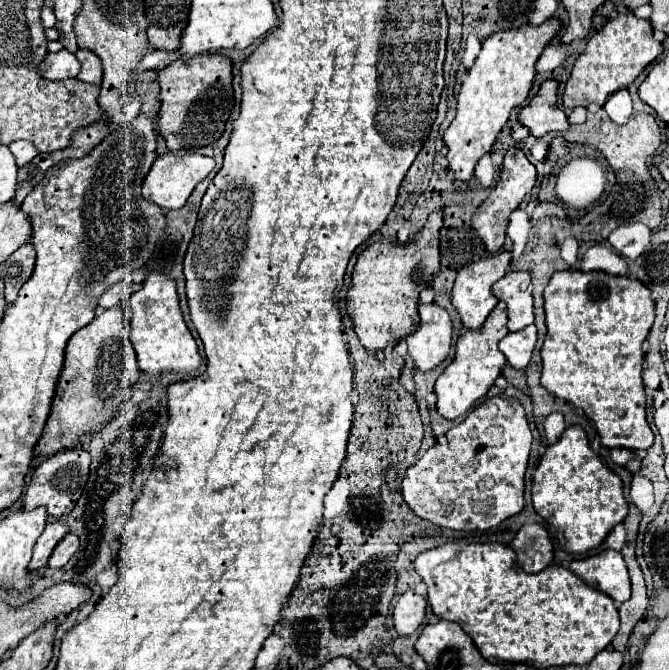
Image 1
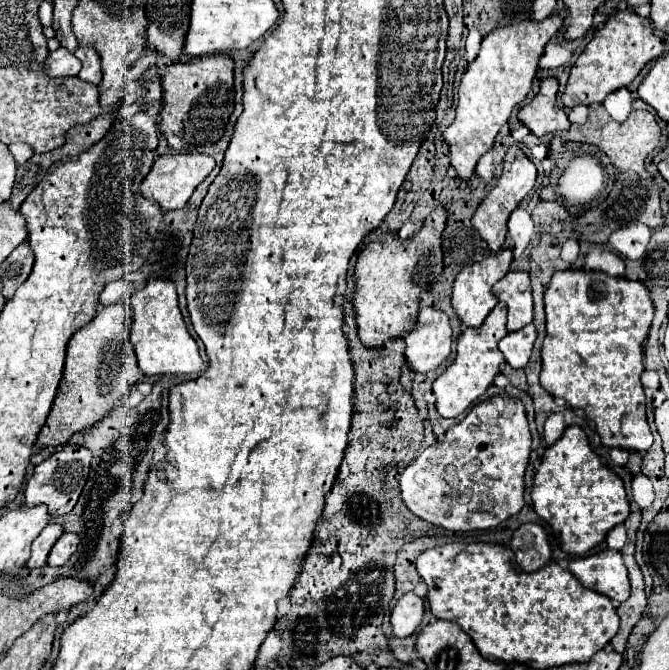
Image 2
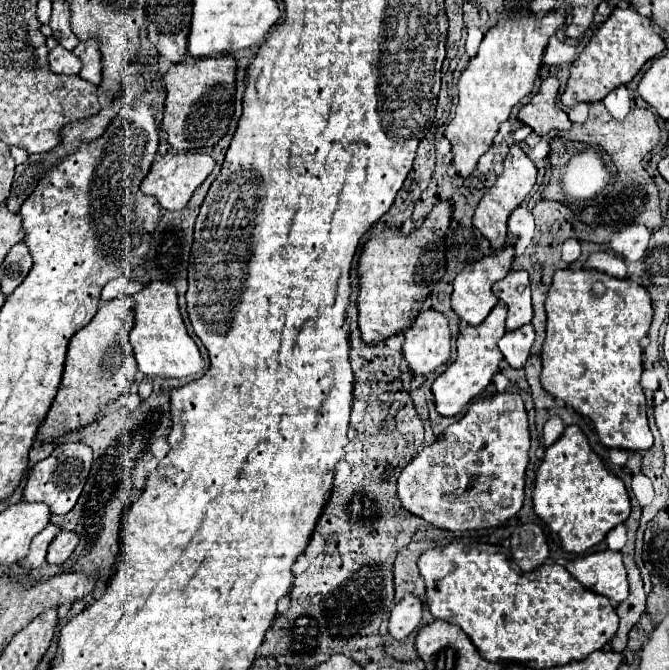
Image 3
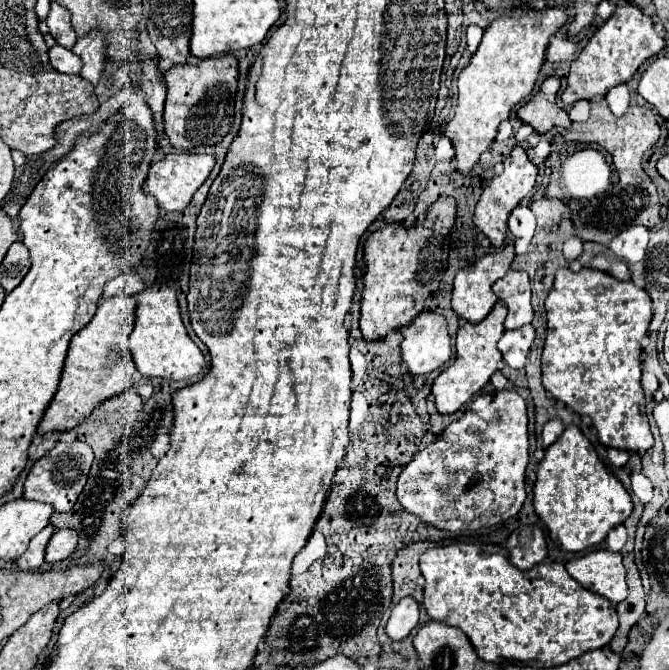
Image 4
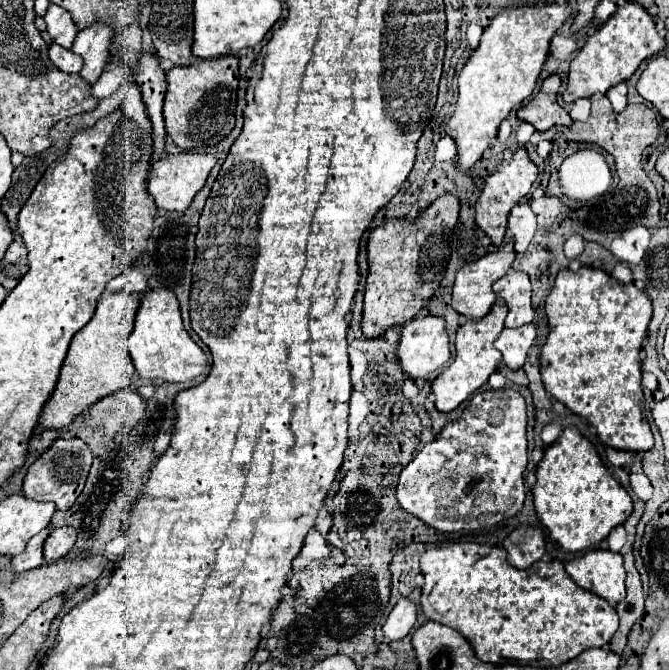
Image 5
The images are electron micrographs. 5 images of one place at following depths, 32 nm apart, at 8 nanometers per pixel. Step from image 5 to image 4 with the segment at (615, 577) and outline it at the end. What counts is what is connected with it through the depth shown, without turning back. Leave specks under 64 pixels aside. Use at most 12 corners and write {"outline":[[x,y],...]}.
{"outline":[[596,550],[566,564],[584,588],[614,606],[628,596],[620,552]]}

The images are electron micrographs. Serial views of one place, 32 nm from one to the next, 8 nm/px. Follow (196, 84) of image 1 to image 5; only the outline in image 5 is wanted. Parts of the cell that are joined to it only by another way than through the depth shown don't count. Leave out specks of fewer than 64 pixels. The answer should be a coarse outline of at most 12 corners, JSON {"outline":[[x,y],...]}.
{"outline":[[238,58],[166,72],[166,134],[182,150],[234,128]]}

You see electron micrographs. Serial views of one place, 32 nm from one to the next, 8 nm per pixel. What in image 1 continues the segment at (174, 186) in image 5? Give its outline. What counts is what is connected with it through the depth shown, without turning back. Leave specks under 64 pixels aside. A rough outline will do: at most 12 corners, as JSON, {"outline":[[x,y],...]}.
{"outline":[[202,154],[154,160],[142,196],[182,208],[214,168]]}

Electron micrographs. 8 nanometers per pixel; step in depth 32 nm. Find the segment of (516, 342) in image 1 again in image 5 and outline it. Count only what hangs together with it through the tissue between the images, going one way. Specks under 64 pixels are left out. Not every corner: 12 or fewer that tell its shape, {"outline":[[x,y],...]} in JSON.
{"outline":[[524,324],[504,328],[494,346],[502,352],[504,364],[518,370],[536,328]]}

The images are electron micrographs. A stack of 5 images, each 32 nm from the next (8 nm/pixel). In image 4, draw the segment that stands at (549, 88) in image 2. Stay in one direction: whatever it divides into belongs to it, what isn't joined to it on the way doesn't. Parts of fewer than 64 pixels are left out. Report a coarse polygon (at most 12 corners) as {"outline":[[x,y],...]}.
{"outline":[[546,78],[518,118],[538,134],[568,130],[568,112],[556,104],[560,78]]}

